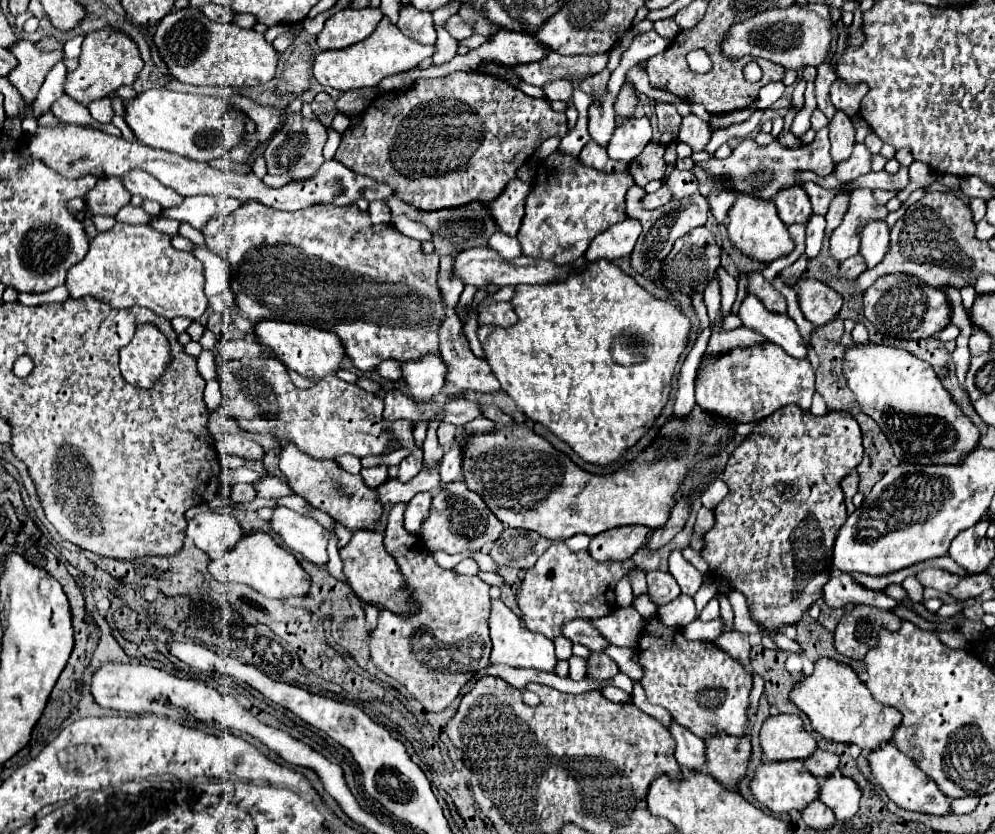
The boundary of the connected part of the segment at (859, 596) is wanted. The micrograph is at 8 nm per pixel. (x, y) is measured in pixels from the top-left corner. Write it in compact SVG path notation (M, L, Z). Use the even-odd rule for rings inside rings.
M843 573L837 579L831 579L825 587L823 587L823 599L829 607L837 609L837 607L845 607L847 603L859 605L875 605L881 609L893 609L897 605L895 599L879 593L879 591L871 591L863 585L859 585L851 575Z

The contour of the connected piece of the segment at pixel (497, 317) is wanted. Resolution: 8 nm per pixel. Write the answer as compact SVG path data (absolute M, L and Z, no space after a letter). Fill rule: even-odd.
M509 302L479 303L479 323L493 323L493 325L513 325L517 322L517 315Z

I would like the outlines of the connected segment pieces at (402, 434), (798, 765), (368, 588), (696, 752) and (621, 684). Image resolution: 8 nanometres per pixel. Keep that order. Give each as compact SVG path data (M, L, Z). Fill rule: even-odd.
M239 359L227 361L219 369L219 383L223 405L229 405L231 417L243 421L239 425L245 431L273 435L275 439L291 439L303 453L315 459L337 459L343 453L359 457L381 455L387 443L395 439L401 449L409 451L398 465L397 481L411 481L423 467L423 449L415 445L411 423L403 423L401 419L385 429L383 399L335 375L325 377L311 389L297 389L287 375L287 367L279 359ZM251 419L255 419L255 423L245 423Z
M791 759L787 763L761 763L749 783L749 789L753 797L773 813L789 813L791 809L801 811L807 803L819 799L819 779L805 769L801 759Z
M359 529L353 531L351 541L339 551L343 559L343 573L351 585L351 589L367 603L375 603L379 607L387 607L393 613L409 615L417 605L409 603L409 593L405 591L403 575L395 563L395 559L383 547L383 535L379 531Z
M673 719L669 723L669 731L675 739L675 759L679 761L679 765L683 769L703 771L705 743L697 735L691 735L691 731L687 731L685 727L679 727L679 723L675 723Z
M620 672L609 681L605 679L595 679L595 677L591 677L591 675L585 675L585 681L591 681L591 683L605 683L605 686L608 686L609 684L622 689L629 695L632 695L633 693L633 683L631 679Z

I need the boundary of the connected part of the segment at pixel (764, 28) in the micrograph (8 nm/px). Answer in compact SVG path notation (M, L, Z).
M809 3L803 9L799 9L797 5L787 9L771 9L761 15L755 15L749 21L733 25L723 41L723 53L731 59L743 55L763 57L787 69L799 69L805 65L817 67L829 57L831 41L833 41L831 27L833 27L833 19L827 5Z

